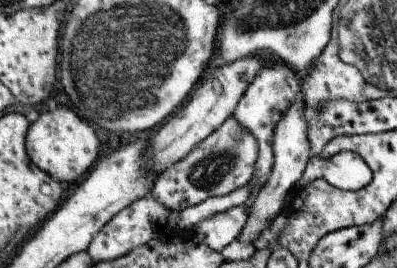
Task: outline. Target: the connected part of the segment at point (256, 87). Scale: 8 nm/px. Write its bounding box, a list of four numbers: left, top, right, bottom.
[232,63,301,196]

